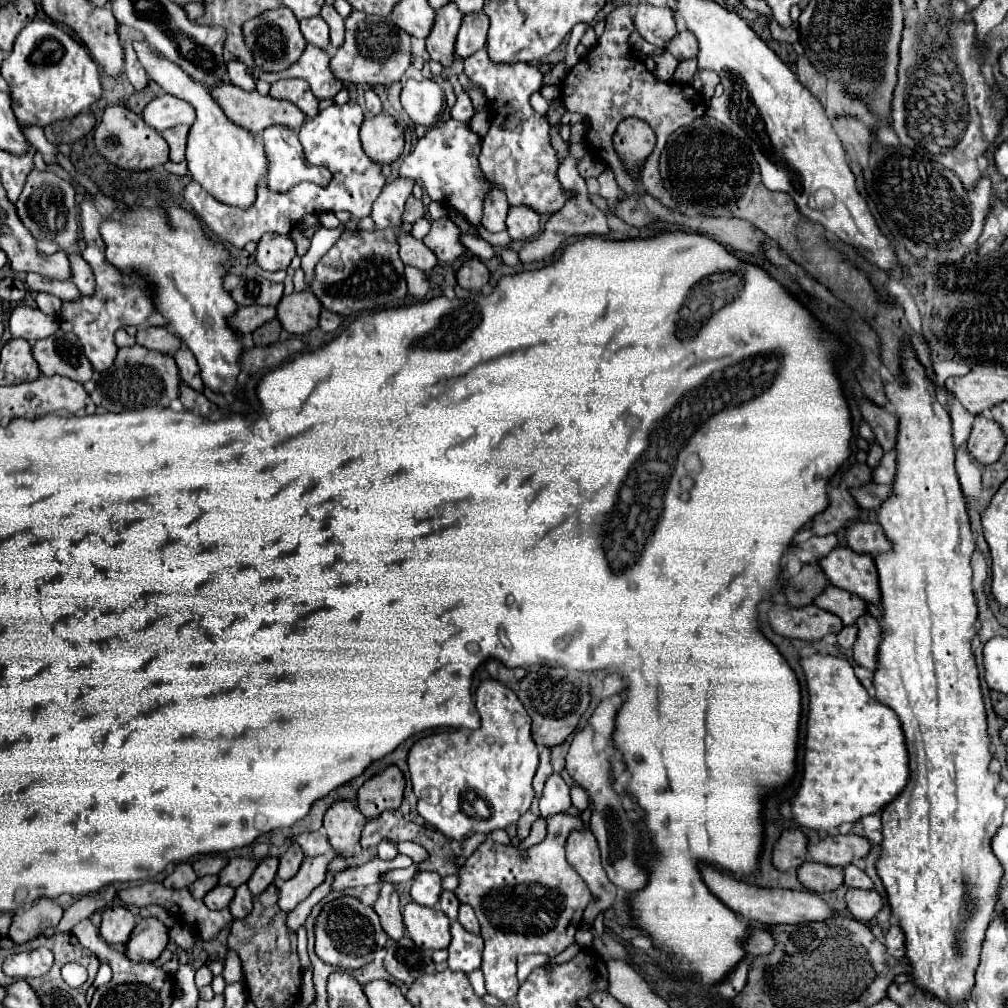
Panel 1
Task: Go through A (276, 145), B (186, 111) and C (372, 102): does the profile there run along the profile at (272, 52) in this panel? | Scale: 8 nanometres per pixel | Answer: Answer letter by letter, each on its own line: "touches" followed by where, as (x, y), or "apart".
A: apart
B: apart
C: apart

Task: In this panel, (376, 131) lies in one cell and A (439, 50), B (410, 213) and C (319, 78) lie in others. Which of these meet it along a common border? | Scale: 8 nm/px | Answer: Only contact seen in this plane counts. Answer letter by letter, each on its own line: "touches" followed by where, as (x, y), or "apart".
A: apart
B: apart
C: apart

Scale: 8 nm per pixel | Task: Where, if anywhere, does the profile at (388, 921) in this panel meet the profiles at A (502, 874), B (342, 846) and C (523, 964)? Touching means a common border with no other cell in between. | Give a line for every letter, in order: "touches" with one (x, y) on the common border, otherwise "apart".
A: apart
B: apart
C: apart

